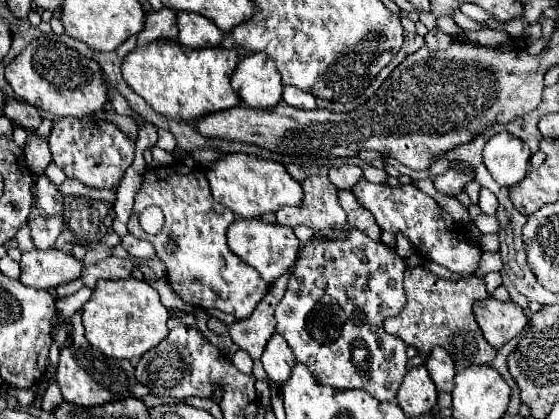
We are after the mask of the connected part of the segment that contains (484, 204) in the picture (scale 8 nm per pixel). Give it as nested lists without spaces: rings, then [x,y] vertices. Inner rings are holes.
[[[481,188],[479,192],[479,204],[481,211],[486,215],[494,215],[498,208],[496,196],[486,188]]]

